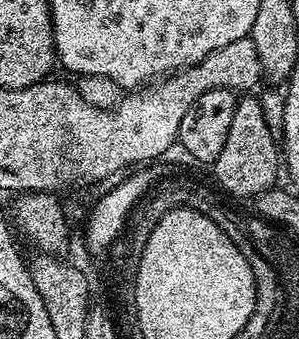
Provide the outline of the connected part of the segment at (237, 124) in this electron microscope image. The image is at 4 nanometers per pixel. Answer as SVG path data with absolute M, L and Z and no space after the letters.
M246 93L238 99L236 109L232 113L232 125L228 125L224 149L220 149L220 157L214 159L212 170L215 181L228 194L247 201L262 195L279 182L280 143L272 129L268 129L264 121L264 111L260 109L260 103L253 94Z

